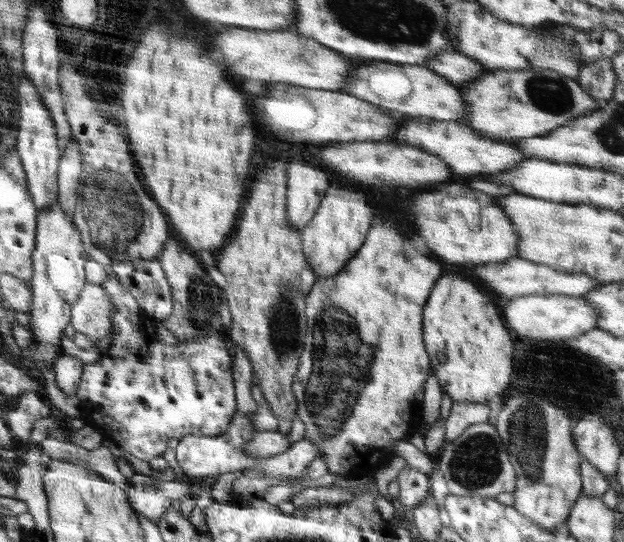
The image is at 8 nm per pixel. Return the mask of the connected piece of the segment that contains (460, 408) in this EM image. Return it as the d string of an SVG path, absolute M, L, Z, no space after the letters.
M453 402L450 415L446 419L445 442L460 436L470 425L488 421L490 407L482 402Z

